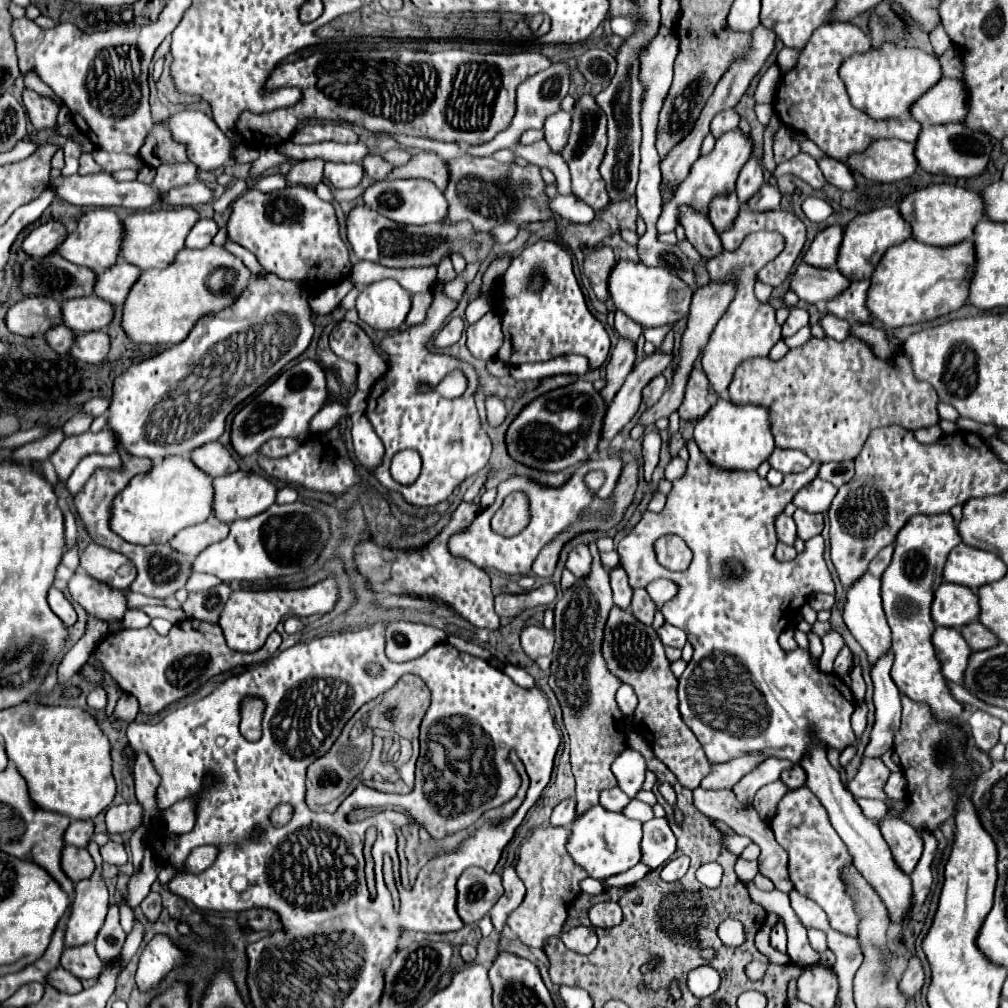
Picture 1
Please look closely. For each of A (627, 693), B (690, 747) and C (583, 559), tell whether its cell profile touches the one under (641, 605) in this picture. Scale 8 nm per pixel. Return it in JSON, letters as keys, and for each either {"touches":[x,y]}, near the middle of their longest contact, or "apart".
{"A":"apart","B":{"touches":[638,619]},"C":"apart"}

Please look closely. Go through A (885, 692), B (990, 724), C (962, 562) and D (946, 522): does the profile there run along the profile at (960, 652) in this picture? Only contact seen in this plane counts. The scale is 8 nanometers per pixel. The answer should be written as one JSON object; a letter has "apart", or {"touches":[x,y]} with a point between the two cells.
{"A":"apart","B":"apart","C":"apart","D":{"touches":[936,656]}}

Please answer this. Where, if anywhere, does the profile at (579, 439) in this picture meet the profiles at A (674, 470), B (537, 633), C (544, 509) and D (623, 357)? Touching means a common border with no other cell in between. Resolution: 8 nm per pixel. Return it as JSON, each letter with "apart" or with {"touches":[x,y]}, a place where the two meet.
{"A":"apart","B":"apart","C":{"touches":[590,459]},"D":{"touches":[603,397]}}

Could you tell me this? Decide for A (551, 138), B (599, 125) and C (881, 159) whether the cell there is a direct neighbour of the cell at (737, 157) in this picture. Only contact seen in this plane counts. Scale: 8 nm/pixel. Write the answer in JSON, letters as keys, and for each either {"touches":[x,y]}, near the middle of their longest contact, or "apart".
{"A":"apart","B":"apart","C":"apart"}

